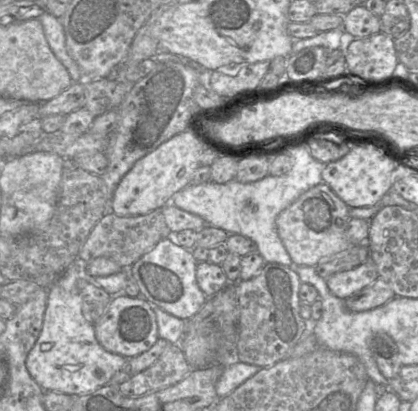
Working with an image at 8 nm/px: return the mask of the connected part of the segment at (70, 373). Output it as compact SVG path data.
M77 259L48 290L42 329L25 361L29 374L44 391L55 391L68 395L91 393L106 385L127 362L127 358L111 353L100 345L95 336L94 324L88 322L82 314L82 301L77 283L80 278L84 278L86 264Z

